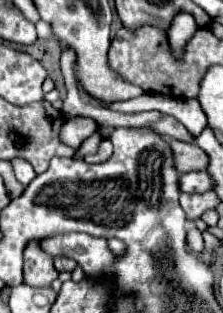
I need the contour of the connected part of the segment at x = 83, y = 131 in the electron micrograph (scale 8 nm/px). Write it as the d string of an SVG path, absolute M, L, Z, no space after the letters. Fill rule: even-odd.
M72 117L66 121L66 125L62 127L62 139L70 145L70 147L78 148L82 142L90 137L96 131L97 125L91 118Z

